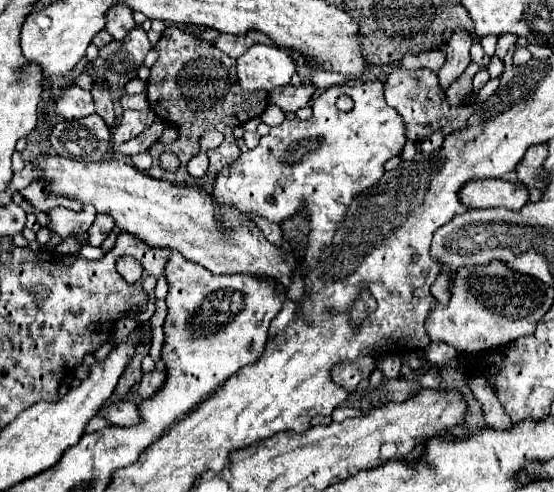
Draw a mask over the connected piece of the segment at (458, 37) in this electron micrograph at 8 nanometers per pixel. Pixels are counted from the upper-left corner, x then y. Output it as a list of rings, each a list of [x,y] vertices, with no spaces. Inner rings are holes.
[[[456,28],[452,32],[452,38],[448,40],[446,46],[446,64],[444,68],[440,68],[438,76],[440,76],[440,86],[448,88],[470,64],[470,46],[474,44],[474,38],[468,34],[468,30],[464,28]]]

